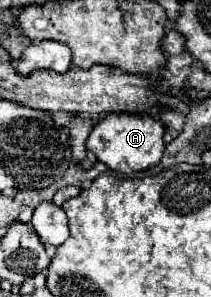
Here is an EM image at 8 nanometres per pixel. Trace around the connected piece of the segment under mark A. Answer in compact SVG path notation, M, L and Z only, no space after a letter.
M111 112L93 126L93 132L87 140L87 148L91 152L95 152L97 160L107 164L111 170L131 176L135 172L141 172L141 170L161 162L161 158L165 154L163 134L165 134L163 122L151 118L149 114L147 116L131 116L129 112L121 112L121 114Z

